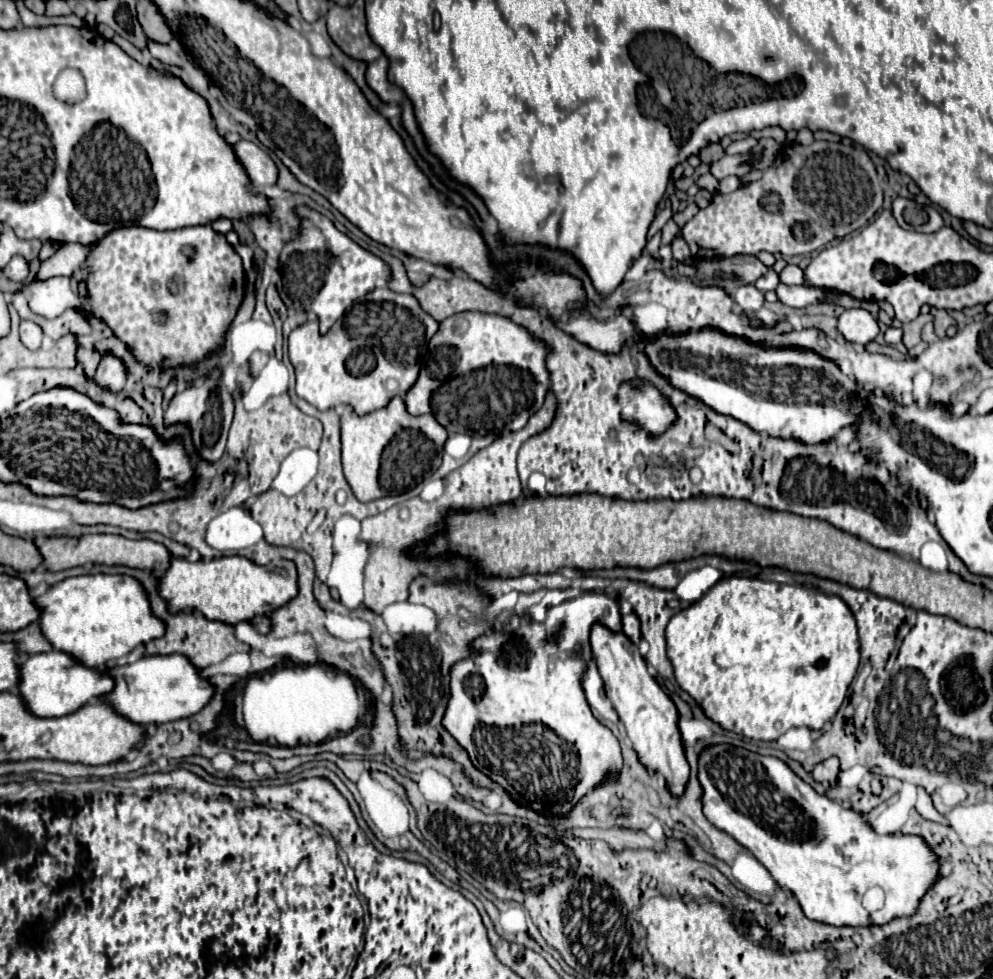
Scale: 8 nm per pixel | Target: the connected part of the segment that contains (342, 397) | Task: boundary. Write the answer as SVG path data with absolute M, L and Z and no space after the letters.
M376 288L364 300L356 302L344 318L334 322L326 336L320 336L316 320L292 330L288 338L288 356L296 372L296 394L318 410L330 410L338 404L350 404L358 416L386 408L398 394L406 394L420 372L418 344L408 340L428 340L428 322L418 300L412 294L396 294L390 288Z

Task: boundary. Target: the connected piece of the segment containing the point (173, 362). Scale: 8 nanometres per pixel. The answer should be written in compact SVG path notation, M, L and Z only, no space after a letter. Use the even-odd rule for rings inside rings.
M210 224L162 232L136 226L110 230L104 238L90 244L90 254L74 274L74 280L86 284L86 296L82 298L86 308L80 310L86 310L112 328L114 336L126 344L140 364L156 364L158 370L194 366L208 356L222 352L226 330L242 304L246 282L240 256L232 244L228 244L226 236L214 232ZM152 308L164 308L170 314L170 320L164 326L154 324L150 314Z

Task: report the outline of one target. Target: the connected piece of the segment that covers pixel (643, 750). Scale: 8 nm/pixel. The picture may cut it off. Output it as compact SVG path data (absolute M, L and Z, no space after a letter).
M594 624L590 644L594 660L598 664L598 672L604 682L606 696L610 698L614 710L624 722L626 734L632 740L632 748L636 750L640 764L652 772L660 772L672 796L682 796L690 780L690 766L684 754L682 736L678 730L678 710L674 702L648 674L646 662L640 656L638 648L622 632L614 634L608 632L608 628Z

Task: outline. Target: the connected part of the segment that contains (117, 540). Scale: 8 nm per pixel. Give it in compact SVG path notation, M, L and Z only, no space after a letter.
M88 534L82 538L68 538L68 536L56 536L48 538L42 546L38 546L44 566L50 572L82 566L86 562L92 564L108 564L108 566L128 566L128 568L138 568L138 570L150 570L154 576L162 576L168 570L170 564L170 552L152 540L128 540L122 536L112 536L112 534Z

